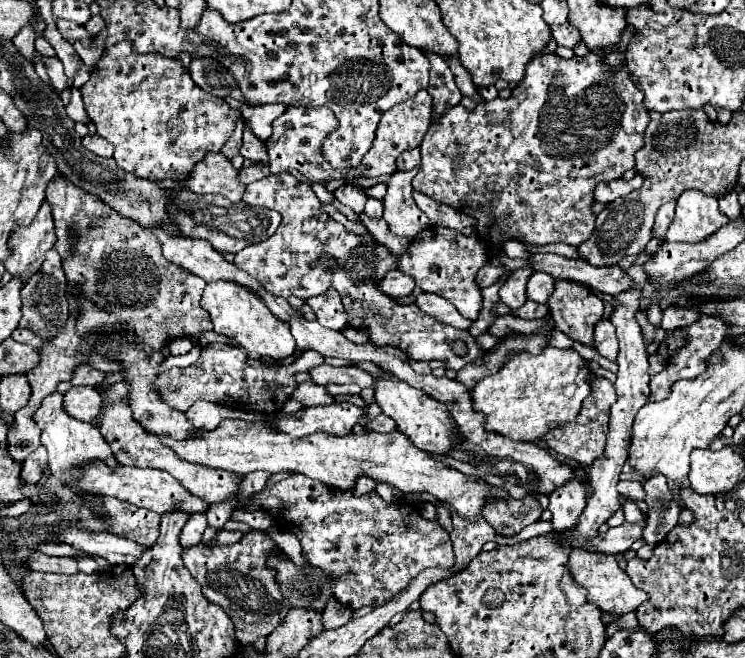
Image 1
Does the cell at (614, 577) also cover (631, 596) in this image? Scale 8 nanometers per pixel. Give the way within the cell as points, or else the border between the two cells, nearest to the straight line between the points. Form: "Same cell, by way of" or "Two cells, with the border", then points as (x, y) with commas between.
Same cell, by way of (624, 586)

